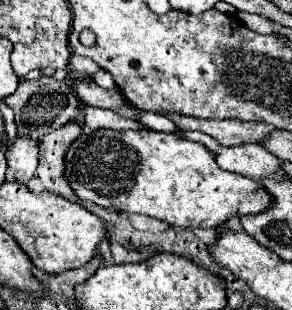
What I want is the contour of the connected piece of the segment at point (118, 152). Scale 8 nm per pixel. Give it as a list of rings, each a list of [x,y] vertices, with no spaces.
[[[99,129],[93,133],[93,137],[89,135],[81,135],[71,147],[69,147],[69,153],[65,155],[65,163],[67,163],[67,181],[69,185],[73,187],[75,195],[83,201],[93,201],[101,207],[113,207],[113,209],[119,209],[119,211],[129,211],[129,213],[141,213],[141,215],[149,215],[149,217],[155,217],[159,221],[167,221],[169,225],[175,225],[175,227],[189,227],[189,229],[197,229],[197,227],[219,227],[223,225],[227,219],[231,217],[241,217],[241,215],[257,215],[265,209],[271,207],[273,203],[273,197],[265,191],[265,187],[259,183],[259,181],[253,181],[253,179],[247,179],[239,173],[231,173],[231,171],[223,171],[217,161],[215,161],[215,153],[209,151],[205,145],[201,143],[195,143],[195,141],[187,141],[187,139],[181,139],[177,135],[171,135],[171,133],[159,133],[159,131],[147,131],[147,129],[141,129],[141,131],[133,131],[133,129],[127,129],[127,131],[119,131],[119,129]]]

